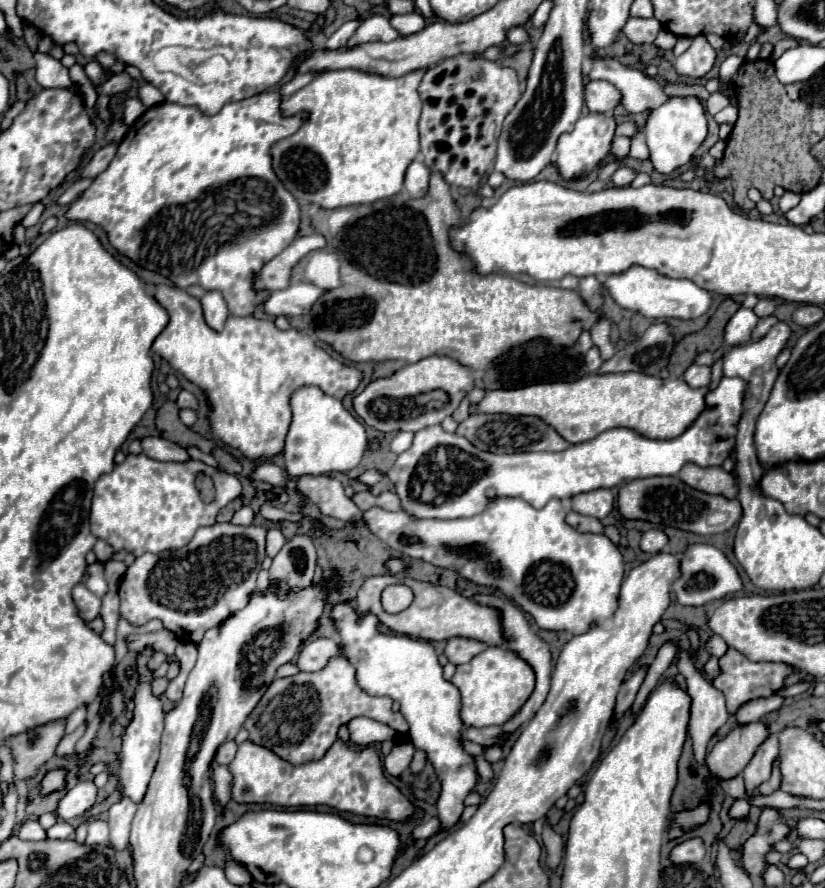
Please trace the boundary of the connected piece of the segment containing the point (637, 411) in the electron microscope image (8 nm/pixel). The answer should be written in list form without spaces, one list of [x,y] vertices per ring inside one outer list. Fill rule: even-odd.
[[[620,372],[620,374],[592,374],[576,382],[552,382],[534,384],[518,390],[494,390],[486,392],[478,406],[470,408],[474,412],[504,412],[512,416],[530,414],[540,416],[544,422],[552,424],[568,442],[578,444],[596,438],[598,434],[612,428],[630,428],[644,438],[670,440],[686,432],[694,420],[706,410],[708,388],[690,388],[682,378],[658,378],[640,372]]]

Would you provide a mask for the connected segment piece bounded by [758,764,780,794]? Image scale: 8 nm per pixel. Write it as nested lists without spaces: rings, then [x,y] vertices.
[[[774,764],[772,776],[770,776],[769,780],[764,782],[758,790],[762,792],[762,794],[772,794],[774,790],[778,790],[778,786],[780,786],[780,772],[778,772],[778,768],[776,768],[776,764]]]

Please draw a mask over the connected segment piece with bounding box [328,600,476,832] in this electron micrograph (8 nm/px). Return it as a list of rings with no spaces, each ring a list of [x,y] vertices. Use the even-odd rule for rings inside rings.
[[[356,600],[338,602],[330,610],[328,616],[330,616],[334,628],[338,630],[342,656],[348,658],[348,662],[356,668],[358,686],[372,696],[388,696],[392,700],[400,700],[400,712],[406,718],[406,722],[410,724],[410,740],[412,740],[414,748],[424,750],[428,754],[428,760],[434,764],[436,776],[442,782],[442,792],[440,792],[440,798],[436,804],[438,820],[440,820],[438,832],[452,830],[460,822],[460,816],[464,812],[464,798],[476,786],[476,764],[474,764],[472,756],[466,754],[460,746],[460,734],[462,734],[462,726],[464,726],[460,720],[460,692],[452,682],[446,682],[442,678],[442,666],[438,664],[438,654],[434,652],[434,646],[426,640],[410,638],[404,634],[382,632],[378,628],[378,624],[380,624],[378,616],[374,616],[372,612],[366,612],[360,616],[356,612]]]

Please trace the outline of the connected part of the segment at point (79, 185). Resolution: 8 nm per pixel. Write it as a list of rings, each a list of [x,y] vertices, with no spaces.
[[[76,180],[76,182],[72,182],[72,184],[58,196],[56,204],[58,204],[58,206],[68,206],[70,202],[74,202],[74,200],[90,186],[90,182],[92,182],[92,180]]]

